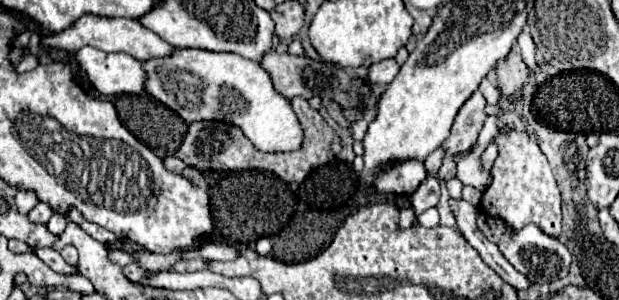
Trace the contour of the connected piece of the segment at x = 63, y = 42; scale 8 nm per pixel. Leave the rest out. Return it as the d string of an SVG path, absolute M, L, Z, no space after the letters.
M84 16L80 18L80 22L76 22L76 26L72 26L72 30L64 30L60 34L52 34L48 38L44 38L46 46L56 46L68 52L76 52L82 46L94 46L100 48L104 52L126 52L132 54L134 58L146 62L152 58L164 58L164 56L172 56L174 54L174 46L168 44L166 40L162 40L156 32L148 30L146 26L142 26L138 20L126 20L126 18L100 18L100 16Z

